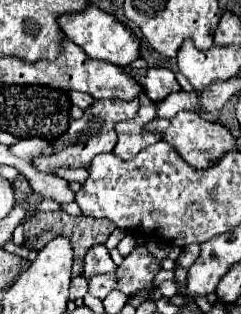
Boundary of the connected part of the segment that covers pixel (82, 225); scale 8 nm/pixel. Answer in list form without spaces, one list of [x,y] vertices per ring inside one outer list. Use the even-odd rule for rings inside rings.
[[[59,210],[59,212],[39,212],[29,222],[25,222],[23,226],[25,226],[25,244],[31,250],[35,250],[39,246],[45,246],[55,236],[67,236],[71,240],[71,244],[73,244],[73,250],[75,250],[73,276],[83,274],[83,256],[87,254],[87,250],[91,246],[95,246],[95,244],[107,242],[109,234],[115,230],[115,224],[111,224],[111,220],[103,220],[103,218],[99,220],[99,218],[87,218],[87,216],[69,216],[63,210]]]

